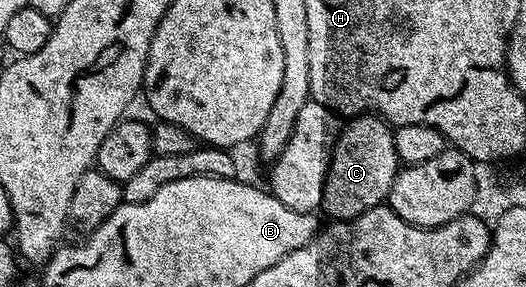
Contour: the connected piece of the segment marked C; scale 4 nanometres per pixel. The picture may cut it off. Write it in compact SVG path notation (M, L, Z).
M354 116L341 127L338 142L334 145L334 155L326 173L326 183L322 193L323 211L327 210L334 220L349 220L368 212L373 206L383 205L389 199L392 180L400 169L398 153L394 147L394 130L377 116Z

